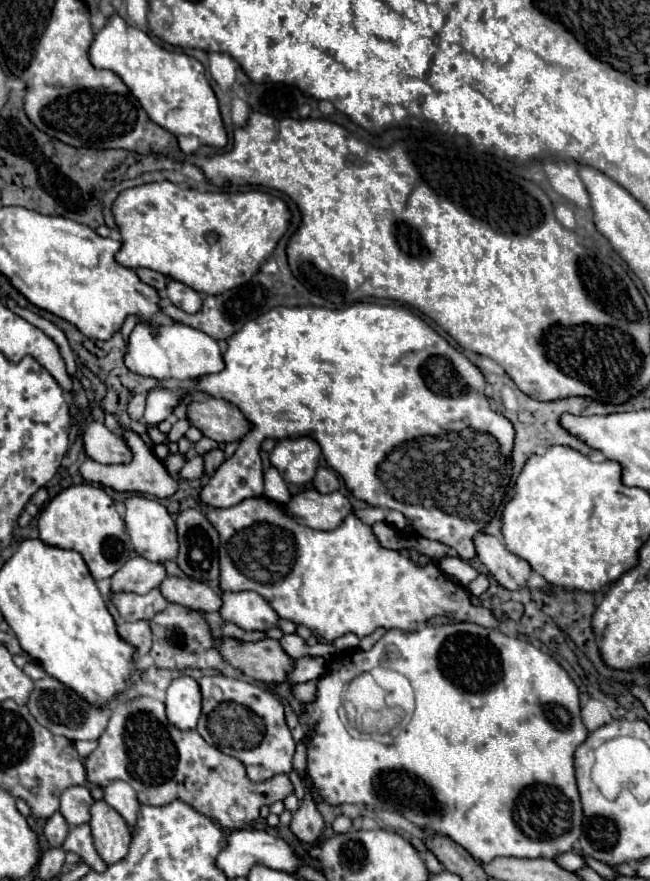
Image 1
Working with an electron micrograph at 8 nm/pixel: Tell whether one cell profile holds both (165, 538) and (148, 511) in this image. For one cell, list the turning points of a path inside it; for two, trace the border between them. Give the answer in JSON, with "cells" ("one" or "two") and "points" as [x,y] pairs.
{"cells":"one","points":[[163,518]]}

